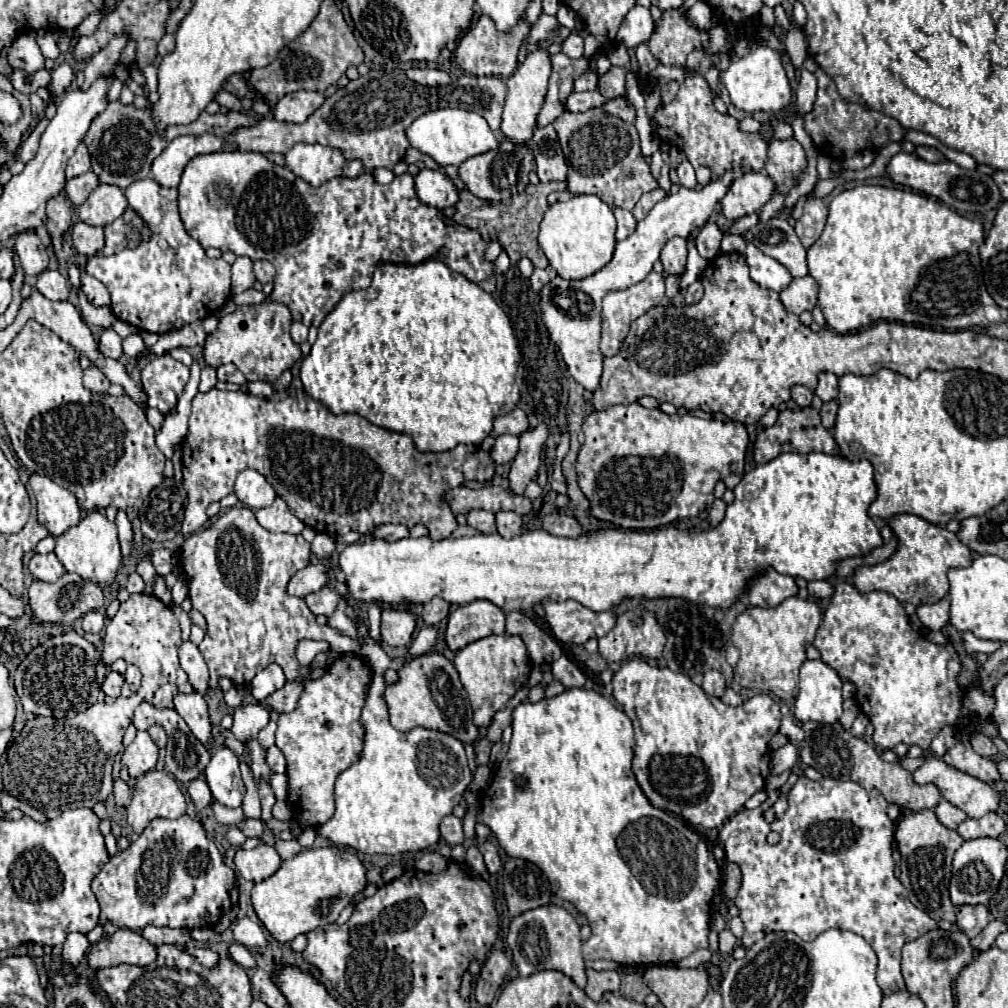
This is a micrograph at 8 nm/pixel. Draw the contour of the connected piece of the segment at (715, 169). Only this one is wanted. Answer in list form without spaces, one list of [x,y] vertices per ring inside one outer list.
[[[690,77],[680,85],[680,91],[676,99],[670,105],[662,105],[654,119],[652,119],[652,129],[654,133],[684,151],[688,161],[694,167],[708,165],[712,171],[710,181],[720,179],[722,173],[732,171],[734,167],[746,167],[748,171],[762,171],[764,161],[766,161],[766,149],[768,149],[768,139],[762,133],[744,133],[738,127],[738,119],[730,115],[722,115],[714,109],[714,93],[710,85],[706,83],[704,77]]]

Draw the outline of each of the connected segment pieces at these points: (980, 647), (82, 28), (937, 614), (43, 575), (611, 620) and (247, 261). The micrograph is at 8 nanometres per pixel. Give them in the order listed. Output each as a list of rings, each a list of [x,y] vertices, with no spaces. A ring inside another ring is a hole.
[[[966,631],[962,635],[962,643],[964,643],[964,649],[970,657],[974,657],[976,653],[994,653],[1002,643],[996,643],[996,641],[984,641],[984,639],[978,639],[974,633]]]
[[[102,9],[94,11],[94,15],[88,15],[88,17],[76,27],[78,35],[92,35],[92,33],[98,29],[98,23],[100,23],[100,21],[102,21]]]
[[[944,597],[944,599],[940,599],[938,603],[932,603],[932,605],[920,605],[918,611],[916,611],[916,615],[920,617],[920,621],[922,621],[928,629],[938,631],[938,629],[942,629],[942,627],[948,623],[948,619],[950,619],[950,599]]]
[[[36,553],[30,559],[28,569],[30,569],[34,579],[40,579],[40,581],[46,581],[46,583],[54,583],[66,573],[62,563],[58,561],[58,557],[54,553],[48,553],[48,555],[38,555]]]
[[[544,601],[542,607],[546,611],[546,621],[550,623],[556,639],[568,645],[582,645],[592,637],[600,639],[616,625],[616,615],[612,611],[596,613],[576,601]]]
[[[238,257],[232,263],[232,293],[242,293],[254,285],[256,277],[252,271],[252,259],[250,257]]]

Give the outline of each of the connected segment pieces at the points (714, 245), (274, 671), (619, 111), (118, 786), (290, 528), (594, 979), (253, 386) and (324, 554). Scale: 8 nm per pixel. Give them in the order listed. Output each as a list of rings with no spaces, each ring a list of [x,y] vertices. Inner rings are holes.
[[[706,223],[696,237],[696,249],[706,261],[710,261],[720,253],[720,241],[722,241],[722,231],[714,223]]]
[[[272,663],[268,665],[266,669],[262,669],[250,683],[250,693],[254,695],[256,701],[264,701],[270,693],[282,689],[286,685],[286,677],[284,677],[284,671],[280,665]]]
[[[616,97],[614,101],[606,103],[604,105],[604,111],[608,111],[610,115],[616,115],[622,121],[628,121],[628,123],[634,123],[636,121],[636,109],[634,109],[632,103],[628,103],[626,97]]]
[[[118,779],[114,783],[114,797],[116,797],[116,805],[128,807],[128,803],[130,803],[130,789],[128,789],[128,785],[122,779]]]
[[[276,497],[276,501],[270,507],[258,509],[256,511],[256,519],[262,527],[266,527],[268,531],[278,531],[278,533],[302,533],[302,529],[306,527],[290,509],[288,505]]]
[[[586,969],[588,973],[588,985],[586,985],[586,995],[594,1001],[600,1001],[600,997],[610,991],[614,995],[618,995],[620,989],[620,975],[618,971],[594,971],[594,969]]]
[[[254,381],[254,383],[248,383],[248,393],[258,395],[258,397],[270,397],[270,395],[274,393],[274,389],[272,389],[272,385],[270,385],[270,383]]]
[[[318,533],[316,539],[312,541],[312,553],[322,561],[328,561],[334,555],[334,549],[336,549],[336,539],[332,535]]]

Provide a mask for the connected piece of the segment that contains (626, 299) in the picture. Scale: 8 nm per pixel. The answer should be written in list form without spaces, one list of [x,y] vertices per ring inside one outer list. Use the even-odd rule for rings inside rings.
[[[654,271],[642,283],[636,283],[626,291],[610,291],[610,295],[602,299],[602,339],[600,339],[602,355],[604,357],[616,355],[628,333],[630,323],[636,321],[640,315],[644,315],[648,309],[662,305],[662,301],[664,301],[664,279]]]

